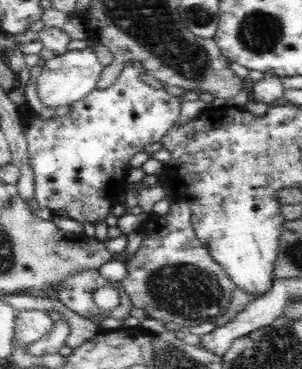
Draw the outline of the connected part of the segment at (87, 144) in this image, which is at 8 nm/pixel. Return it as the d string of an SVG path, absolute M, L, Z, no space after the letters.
M139 60L128 61L109 87L95 87L83 99L73 102L71 112L66 116L55 115L51 119L43 119L31 109L25 114L25 110L18 106L21 122L26 124L23 130L28 143L30 166L34 171L34 197L43 209L53 210L54 215L69 217L82 224L101 223L114 206L114 199L125 190L133 155L147 145L159 142L178 121L182 102L163 88L154 89L143 82L143 72L143 64Z

